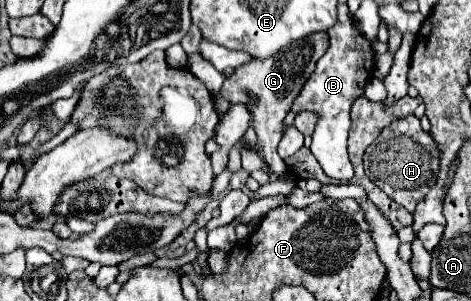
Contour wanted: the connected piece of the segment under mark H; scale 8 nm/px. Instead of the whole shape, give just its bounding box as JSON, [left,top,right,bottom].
[363,116,441,212]

